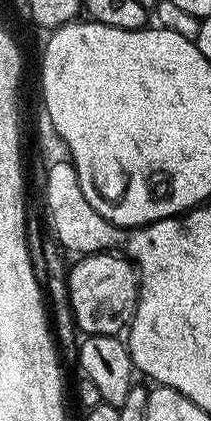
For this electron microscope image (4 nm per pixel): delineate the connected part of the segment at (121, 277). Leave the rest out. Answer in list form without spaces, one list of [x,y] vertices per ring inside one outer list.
[[[110,252],[86,254],[75,260],[66,281],[77,331],[86,336],[118,336],[134,319],[140,299],[140,277],[133,263],[125,255]]]

